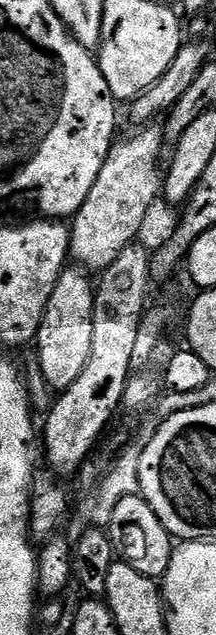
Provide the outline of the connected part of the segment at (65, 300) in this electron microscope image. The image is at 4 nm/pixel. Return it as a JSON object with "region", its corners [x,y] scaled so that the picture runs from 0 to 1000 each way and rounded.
{"region":[[[324,419],[292,425],[259,444],[259,457],[241,457],[241,469],[222,469],[222,488],[204,488],[204,501],[185,507],[185,520],[167,531],[167,570],[204,589],[218,613],[250,616],[255,611],[255,619],[269,620],[333,608],[352,595],[370,595],[370,583],[389,583],[389,570],[407,570],[407,557],[426,557],[444,447],[417,439],[421,430],[361,419]]]}

